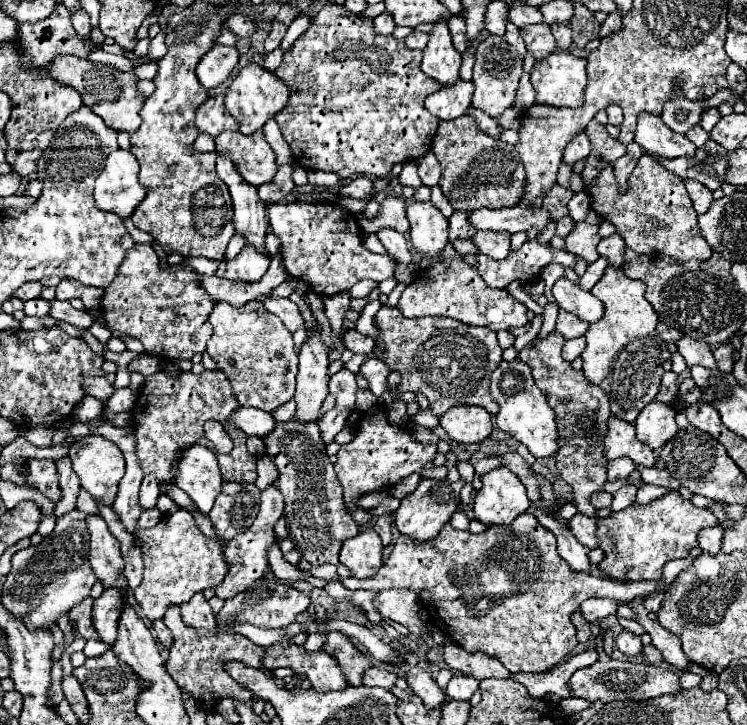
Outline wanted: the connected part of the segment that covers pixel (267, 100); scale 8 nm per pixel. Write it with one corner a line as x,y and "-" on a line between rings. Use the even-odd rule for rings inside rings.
248,63
246,67
242,67
238,77
228,87
226,109
240,123
240,131
244,135
252,135
254,131
260,131
268,119
272,119
278,111
282,111
282,107
286,107
288,97
290,89
284,83
280,83
280,79
274,73
266,71
256,63

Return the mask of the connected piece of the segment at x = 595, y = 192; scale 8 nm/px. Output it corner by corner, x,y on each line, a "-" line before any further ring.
642,155
636,169
632,171
630,179
628,179
628,191
624,195
618,193
618,183
616,183
616,177
614,177
614,171
612,167
606,167
600,171
600,177
596,181
596,185
590,189
590,199
592,199
592,209
606,221
612,221
616,225
616,231
618,235
622,235
622,239
626,241
626,245
630,249
634,249
636,253
666,253
674,259
678,259
680,263
684,261
690,261
690,259
710,259
712,255
712,249
710,245
706,243
706,239
702,237
700,233
700,227
698,227
698,213
694,211
692,203
690,203
690,197
684,189
684,183
672,175
670,171
666,171
656,159
652,159
650,155

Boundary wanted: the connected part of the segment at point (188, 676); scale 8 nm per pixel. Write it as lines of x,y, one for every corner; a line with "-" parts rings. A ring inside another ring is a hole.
170,607
164,615
164,625
174,633
174,645
170,649
168,661
166,661
166,671
170,677
180,685
180,689
192,693
192,697
206,709
216,709
216,703
224,697
230,699
240,699
240,701
250,701
252,693
240,687
222,667
224,661
242,661
248,667
258,667
268,673
268,669
262,667
262,653
264,649
254,645
250,639
236,635
236,633
210,633
210,631
194,631
192,627
186,627
180,617
180,607

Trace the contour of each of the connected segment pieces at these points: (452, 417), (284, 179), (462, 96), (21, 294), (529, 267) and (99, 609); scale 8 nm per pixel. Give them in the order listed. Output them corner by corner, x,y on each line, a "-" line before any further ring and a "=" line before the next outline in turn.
474,405
450,407
442,415
440,425
452,441
466,443
466,445
484,441
486,437
490,437
494,427
492,415
486,409
474,407
=
282,165
270,183
264,183
258,187
258,193
260,193
260,199
270,205
286,199
294,187
292,165
=
456,81
450,87
442,87
426,99
426,109
440,121
462,117
472,103
474,85
470,81
=
30,281
30,283
22,285
22,287
18,287
18,291
14,291
12,297
18,297
20,301
30,301
30,299
40,297
40,289
42,289
42,283
=
528,239
518,251
510,251
510,255
502,261
494,261
486,255
478,257
478,273
486,279
486,285
504,289
512,281
532,281
538,277
540,269
550,263
560,263
563,267
574,267
576,257
566,250
554,250
550,243
540,243
536,239
=
104,589
104,593
94,601
94,627
100,633
102,641
112,645
118,637
118,619
122,615
124,591
122,589

